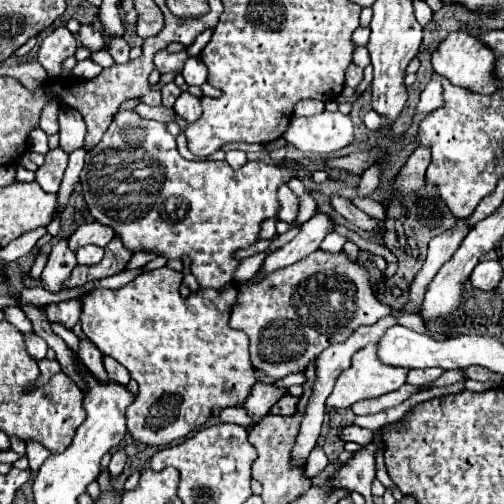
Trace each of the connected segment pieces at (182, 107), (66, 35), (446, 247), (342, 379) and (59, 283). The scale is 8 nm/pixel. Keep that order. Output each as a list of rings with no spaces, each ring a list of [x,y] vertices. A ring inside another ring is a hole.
[[[187,91],[179,95],[179,99],[175,101],[173,109],[175,109],[175,113],[177,113],[179,117],[183,117],[187,123],[193,123],[193,121],[197,121],[197,119],[201,117],[199,97],[195,97],[195,95],[187,93]]]
[[[59,27],[49,33],[39,47],[39,63],[45,67],[49,77],[61,75],[63,61],[77,51],[77,39],[69,33],[67,27]]]
[[[457,219],[457,223],[453,225],[453,229],[437,235],[435,239],[431,239],[429,243],[429,255],[425,259],[423,269],[417,273],[417,277],[411,283],[411,293],[409,293],[409,303],[403,307],[403,311],[415,313],[421,303],[423,303],[423,295],[427,291],[427,285],[431,283],[431,279],[435,277],[435,273],[439,271],[439,267],[457,251],[457,247],[461,245],[461,241],[467,237],[471,225],[467,219]]]
[[[367,345],[365,349],[361,349],[353,355],[351,367],[345,369],[337,377],[333,393],[327,399],[327,407],[329,409],[347,409],[347,407],[351,407],[353,403],[357,403],[361,399],[373,399],[373,397],[381,397],[385,393],[397,391],[405,383],[405,377],[407,377],[407,369],[381,363],[381,359],[377,357],[377,345]]]
[[[67,237],[59,239],[53,247],[51,247],[51,255],[47,261],[47,267],[43,269],[41,281],[43,287],[51,293],[59,293],[63,287],[63,281],[71,275],[73,267],[77,265],[75,261],[75,253],[69,249],[67,245]]]

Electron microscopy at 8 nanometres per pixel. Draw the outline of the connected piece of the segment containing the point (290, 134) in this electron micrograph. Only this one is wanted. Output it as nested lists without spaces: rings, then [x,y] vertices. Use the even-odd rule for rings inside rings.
[[[339,111],[291,119],[283,139],[305,153],[331,153],[353,143],[353,121]]]

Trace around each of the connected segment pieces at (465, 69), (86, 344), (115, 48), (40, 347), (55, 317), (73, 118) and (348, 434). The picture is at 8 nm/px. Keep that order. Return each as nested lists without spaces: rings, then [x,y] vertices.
[[[465,31],[449,33],[449,37],[441,43],[441,47],[431,57],[433,69],[437,75],[447,77],[457,87],[467,87],[473,93],[481,93],[481,95],[489,95],[489,93],[493,93],[493,89],[497,89],[497,85],[501,85],[501,81],[497,81],[497,77],[493,77],[495,59],[497,59],[495,53],[487,45],[483,45],[481,41],[477,41],[477,37],[473,37]]]
[[[81,341],[79,347],[79,359],[81,363],[89,369],[89,373],[93,373],[93,377],[97,375],[97,381],[103,381],[103,377],[107,377],[105,367],[103,367],[103,355],[99,353],[99,349],[91,343],[91,341]]]
[[[115,37],[115,41],[109,45],[109,53],[115,61],[121,61],[121,63],[127,63],[129,61],[129,45],[125,39],[121,37]]]
[[[23,333],[23,337],[25,337],[25,351],[29,353],[29,357],[35,361],[45,359],[45,353],[47,353],[45,341],[33,333]]]
[[[81,297],[67,299],[61,303],[49,303],[43,307],[47,313],[49,323],[61,323],[67,329],[73,329],[79,323],[81,315]]]
[[[61,107],[59,109],[59,125],[61,125],[59,147],[65,153],[73,153],[75,149],[81,149],[83,141],[85,141],[87,127],[85,127],[83,119],[77,115],[77,111],[71,107]]]
[[[347,425],[347,427],[343,427],[339,431],[339,439],[343,439],[343,441],[355,441],[359,445],[367,445],[373,439],[373,431],[357,427],[357,425]]]

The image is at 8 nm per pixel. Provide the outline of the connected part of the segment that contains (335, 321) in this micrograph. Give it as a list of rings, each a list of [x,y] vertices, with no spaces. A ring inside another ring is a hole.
[[[317,249],[309,257],[303,257],[285,269],[267,273],[261,281],[257,281],[257,285],[245,285],[245,289],[241,289],[237,295],[237,305],[231,311],[231,327],[241,329],[249,335],[253,367],[273,379],[283,379],[289,373],[305,371],[309,363],[321,355],[323,349],[327,349],[331,343],[345,341],[357,327],[373,325],[381,317],[393,313],[395,309],[379,303],[373,297],[369,271],[359,259],[351,259],[345,251],[327,253],[323,249]]]

